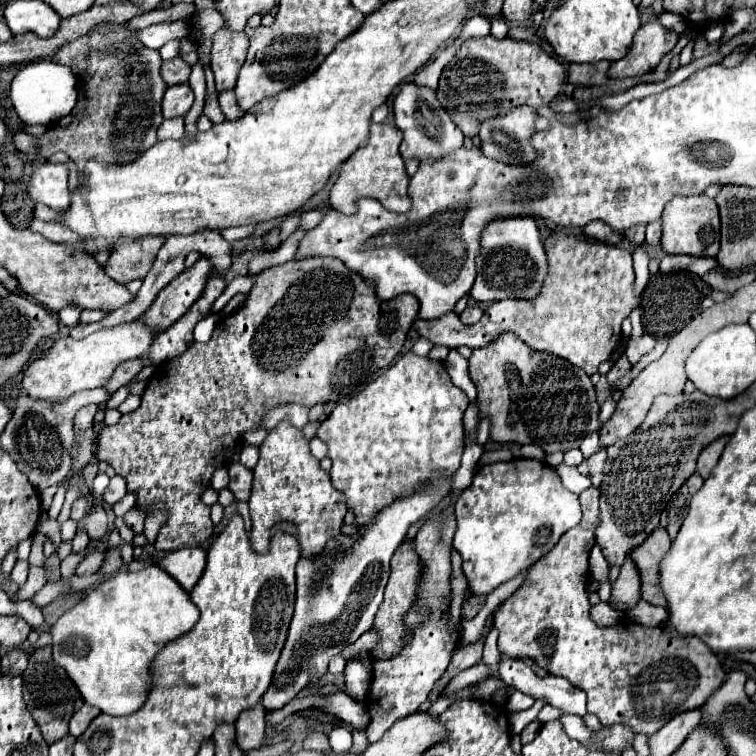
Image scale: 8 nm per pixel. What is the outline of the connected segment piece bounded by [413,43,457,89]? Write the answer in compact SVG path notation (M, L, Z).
M455 43L455 45L449 45L449 47L447 47L447 49L443 49L443 51L439 51L439 53L435 55L435 59L433 59L433 61L429 61L423 69L419 69L419 71L415 73L413 83L415 83L415 85L421 85L421 87L437 89L439 75L441 75L441 71L443 71L443 67L451 61L449 57L451 57L451 55L455 55L455 51L457 51L457 43Z

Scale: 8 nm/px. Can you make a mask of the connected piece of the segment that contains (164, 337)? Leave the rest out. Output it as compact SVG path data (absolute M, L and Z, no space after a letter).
M221 275L221 285L219 289L215 289L217 293L205 293L201 295L193 307L177 321L173 323L167 331L161 331L151 345L151 353L149 353L149 361L153 365L161 365L163 361L181 355L187 345L193 341L193 327L205 317L209 315L209 309L213 305L213 301L223 293L225 289L225 275Z

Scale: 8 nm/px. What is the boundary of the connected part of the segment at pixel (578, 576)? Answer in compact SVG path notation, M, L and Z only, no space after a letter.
M589 487L581 495L583 519L581 523L567 531L559 543L541 557L525 575L523 585L507 597L495 611L493 621L499 629L499 651L509 657L529 657L539 667L545 667L551 675L569 679L575 687L587 693L587 711L597 715L603 725L627 725L635 733L653 735L671 717L683 711L701 709L707 699L725 681L725 671L711 649L699 637L677 635L669 627L643 627L633 621L621 621L613 627L599 627L589 617L589 553L595 545L595 529L599 525L599 489Z

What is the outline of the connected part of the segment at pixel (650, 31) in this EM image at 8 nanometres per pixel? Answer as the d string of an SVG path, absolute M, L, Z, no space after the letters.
M655 17L653 21L649 21L639 29L627 57L611 63L607 77L625 79L625 77L639 77L651 71L653 67L659 65L663 55L667 55L675 47L677 39L679 35L665 29Z

